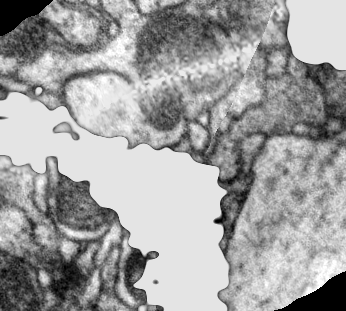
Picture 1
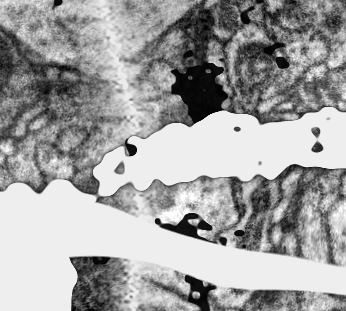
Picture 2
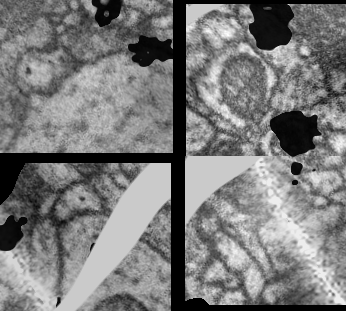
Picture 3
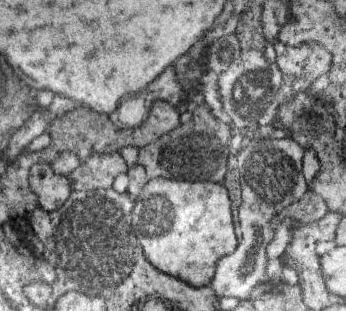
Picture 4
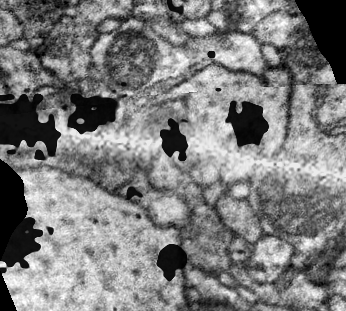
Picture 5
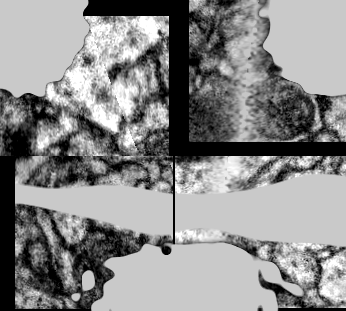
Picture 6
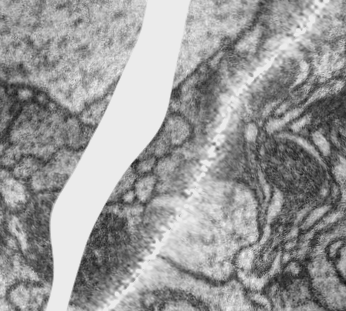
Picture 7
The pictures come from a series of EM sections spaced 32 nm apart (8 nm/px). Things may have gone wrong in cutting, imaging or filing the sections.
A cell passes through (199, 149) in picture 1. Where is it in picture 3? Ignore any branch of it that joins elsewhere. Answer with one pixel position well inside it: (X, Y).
(326, 181)

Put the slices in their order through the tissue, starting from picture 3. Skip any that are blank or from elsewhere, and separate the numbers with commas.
3, 6, 5, 4, 2, 7, 1

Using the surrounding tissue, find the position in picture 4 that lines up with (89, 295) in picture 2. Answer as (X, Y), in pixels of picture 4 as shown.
(91, 262)

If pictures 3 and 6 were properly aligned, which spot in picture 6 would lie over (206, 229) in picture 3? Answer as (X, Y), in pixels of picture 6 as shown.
(43, 285)

